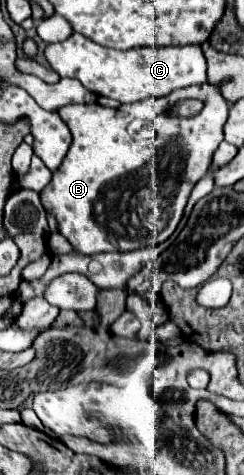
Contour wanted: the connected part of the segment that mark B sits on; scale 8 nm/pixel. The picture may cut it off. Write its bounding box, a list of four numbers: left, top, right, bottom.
[40,82,228,256]

